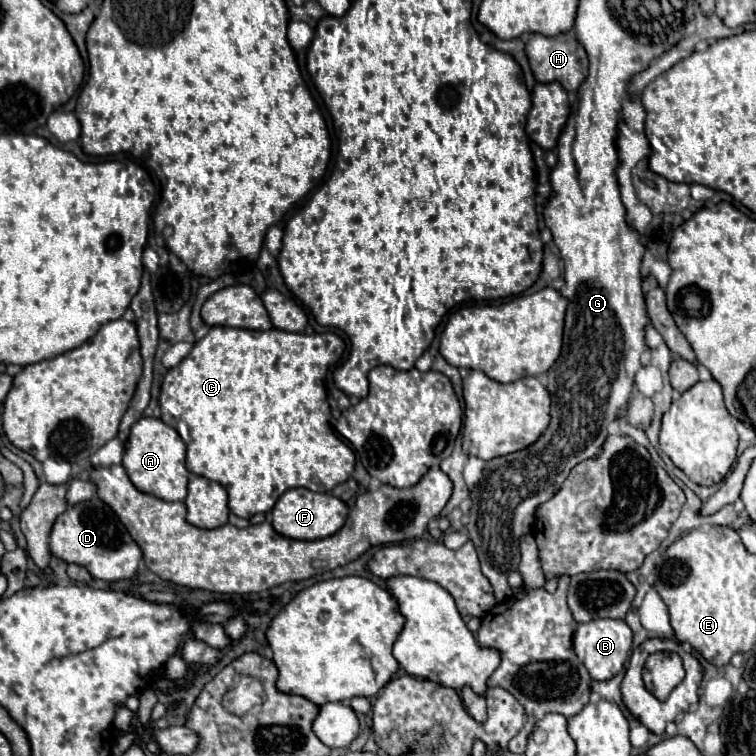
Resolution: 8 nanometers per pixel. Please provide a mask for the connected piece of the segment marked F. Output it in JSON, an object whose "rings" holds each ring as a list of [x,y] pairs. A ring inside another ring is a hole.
{"rings":[[[288,489],[274,505],[272,509],[272,525],[274,529],[290,539],[302,539],[302,541],[314,541],[322,537],[334,535],[346,521],[348,507],[342,499],[330,495],[330,493],[314,493],[310,489]]]}

